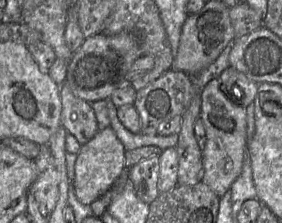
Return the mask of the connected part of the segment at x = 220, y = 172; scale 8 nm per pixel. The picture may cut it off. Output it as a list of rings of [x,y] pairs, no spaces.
[[[219,79],[209,81],[200,91],[201,110],[206,143],[202,150],[203,174],[205,183],[218,197],[230,190],[232,183],[242,172],[247,147],[246,107],[229,100],[221,89]]]

